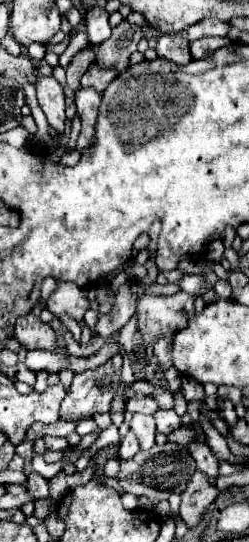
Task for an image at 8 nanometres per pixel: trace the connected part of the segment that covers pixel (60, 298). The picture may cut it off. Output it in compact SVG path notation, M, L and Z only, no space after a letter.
M58 282L56 290L48 298L46 306L56 318L70 316L78 324L82 324L82 318L86 310L90 308L90 300L82 294L82 290L72 282Z

